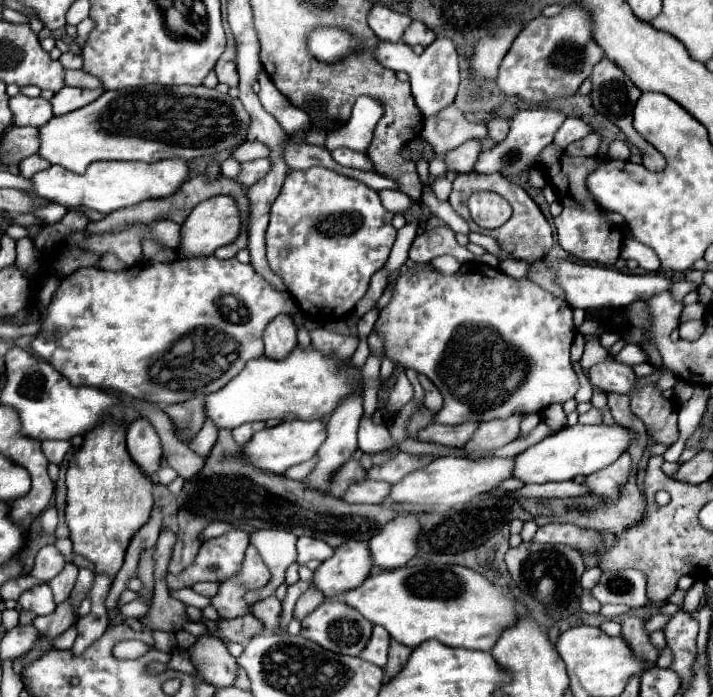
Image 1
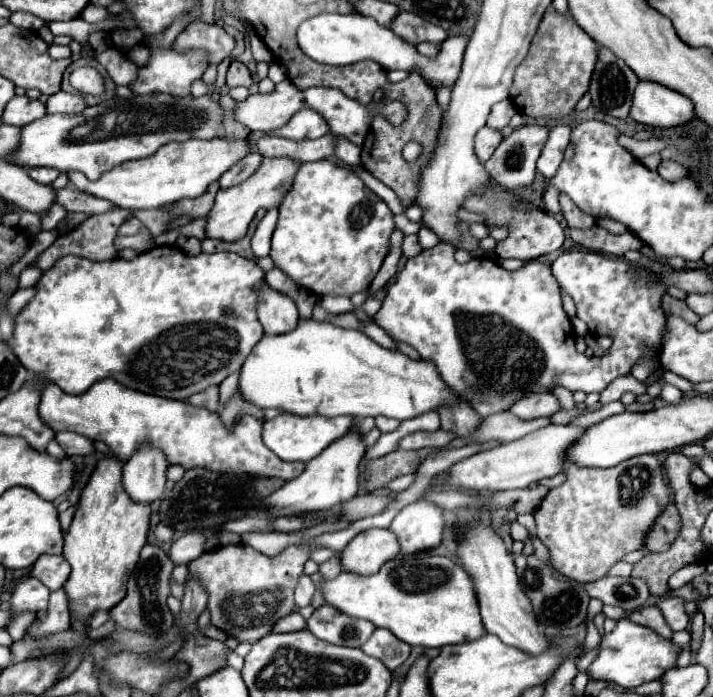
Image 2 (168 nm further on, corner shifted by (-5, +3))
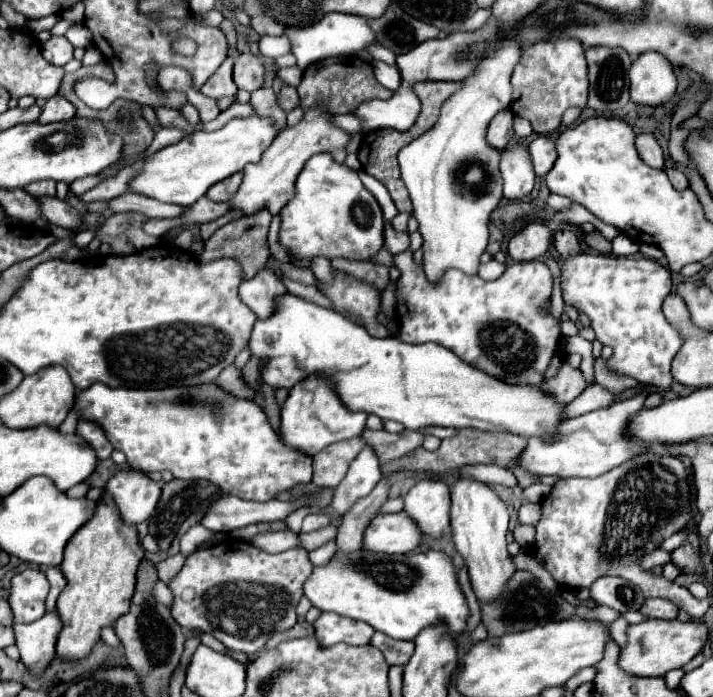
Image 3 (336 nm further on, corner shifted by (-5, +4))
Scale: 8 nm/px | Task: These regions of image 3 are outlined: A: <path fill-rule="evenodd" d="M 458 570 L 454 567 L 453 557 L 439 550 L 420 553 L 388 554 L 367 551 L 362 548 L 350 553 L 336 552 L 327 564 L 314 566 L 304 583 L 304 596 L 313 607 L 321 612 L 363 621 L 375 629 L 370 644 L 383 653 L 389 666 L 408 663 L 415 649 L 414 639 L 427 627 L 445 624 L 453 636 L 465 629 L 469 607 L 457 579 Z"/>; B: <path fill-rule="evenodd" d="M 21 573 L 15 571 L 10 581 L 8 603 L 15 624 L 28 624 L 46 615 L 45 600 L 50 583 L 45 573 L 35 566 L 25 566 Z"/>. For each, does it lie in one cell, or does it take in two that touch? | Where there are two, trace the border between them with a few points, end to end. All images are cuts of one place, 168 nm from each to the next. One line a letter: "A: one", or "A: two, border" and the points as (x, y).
A: two, border (375, 632), (379, 631), (393, 638), (413, 641)
B: one

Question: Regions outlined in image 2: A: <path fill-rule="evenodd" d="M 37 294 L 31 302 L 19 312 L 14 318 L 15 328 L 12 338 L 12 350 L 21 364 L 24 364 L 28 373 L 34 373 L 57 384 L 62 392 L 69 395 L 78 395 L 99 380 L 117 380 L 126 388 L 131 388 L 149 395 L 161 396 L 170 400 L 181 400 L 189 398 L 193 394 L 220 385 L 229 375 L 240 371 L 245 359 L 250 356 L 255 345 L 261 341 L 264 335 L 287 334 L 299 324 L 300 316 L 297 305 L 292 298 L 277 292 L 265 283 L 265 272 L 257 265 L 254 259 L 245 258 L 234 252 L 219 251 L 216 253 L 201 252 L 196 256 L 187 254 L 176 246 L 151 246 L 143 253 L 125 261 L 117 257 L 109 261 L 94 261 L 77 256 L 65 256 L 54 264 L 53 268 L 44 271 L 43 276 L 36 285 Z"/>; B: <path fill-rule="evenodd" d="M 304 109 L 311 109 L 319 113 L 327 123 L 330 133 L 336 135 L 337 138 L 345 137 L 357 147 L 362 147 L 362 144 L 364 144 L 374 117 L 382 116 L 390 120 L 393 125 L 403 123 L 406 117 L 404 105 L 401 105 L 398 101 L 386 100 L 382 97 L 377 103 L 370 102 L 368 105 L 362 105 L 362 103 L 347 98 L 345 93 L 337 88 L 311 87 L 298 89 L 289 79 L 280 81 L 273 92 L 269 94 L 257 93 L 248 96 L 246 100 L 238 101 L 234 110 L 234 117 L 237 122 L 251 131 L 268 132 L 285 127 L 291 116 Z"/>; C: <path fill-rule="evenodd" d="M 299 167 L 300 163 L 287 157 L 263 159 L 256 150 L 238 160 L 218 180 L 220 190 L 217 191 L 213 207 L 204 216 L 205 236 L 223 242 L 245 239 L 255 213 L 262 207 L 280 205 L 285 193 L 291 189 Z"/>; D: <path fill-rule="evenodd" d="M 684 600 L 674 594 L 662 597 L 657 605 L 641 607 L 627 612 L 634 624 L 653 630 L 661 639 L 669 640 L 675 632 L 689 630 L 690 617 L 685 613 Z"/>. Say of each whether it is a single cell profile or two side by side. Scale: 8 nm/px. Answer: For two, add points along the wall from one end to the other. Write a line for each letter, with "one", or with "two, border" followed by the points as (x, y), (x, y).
A: two, border (264, 282), (258, 287), (259, 293), (256, 303), (258, 321), (264, 334)
B: one
C: two, border (263, 159), (253, 173), (243, 181), (220, 189)
D: two, border (655, 605), (660, 610), (665, 623), (673, 633)

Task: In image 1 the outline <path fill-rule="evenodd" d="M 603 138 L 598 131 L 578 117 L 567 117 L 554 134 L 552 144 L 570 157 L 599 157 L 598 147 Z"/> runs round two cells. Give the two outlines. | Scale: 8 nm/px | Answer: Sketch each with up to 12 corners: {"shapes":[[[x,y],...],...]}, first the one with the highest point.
{"shapes":[[[567,117],[552,144],[563,150],[593,129],[578,117]],[[593,131],[563,151],[570,157],[599,157],[603,138]]]}

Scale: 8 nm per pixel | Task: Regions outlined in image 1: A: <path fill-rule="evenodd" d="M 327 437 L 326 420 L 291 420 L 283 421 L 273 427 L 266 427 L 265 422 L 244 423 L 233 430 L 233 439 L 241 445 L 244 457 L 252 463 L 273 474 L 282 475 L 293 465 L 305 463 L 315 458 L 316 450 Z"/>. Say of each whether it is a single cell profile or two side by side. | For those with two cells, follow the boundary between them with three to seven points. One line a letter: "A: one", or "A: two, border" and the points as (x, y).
A: two, border (266, 427), (258, 430), (241, 446)

